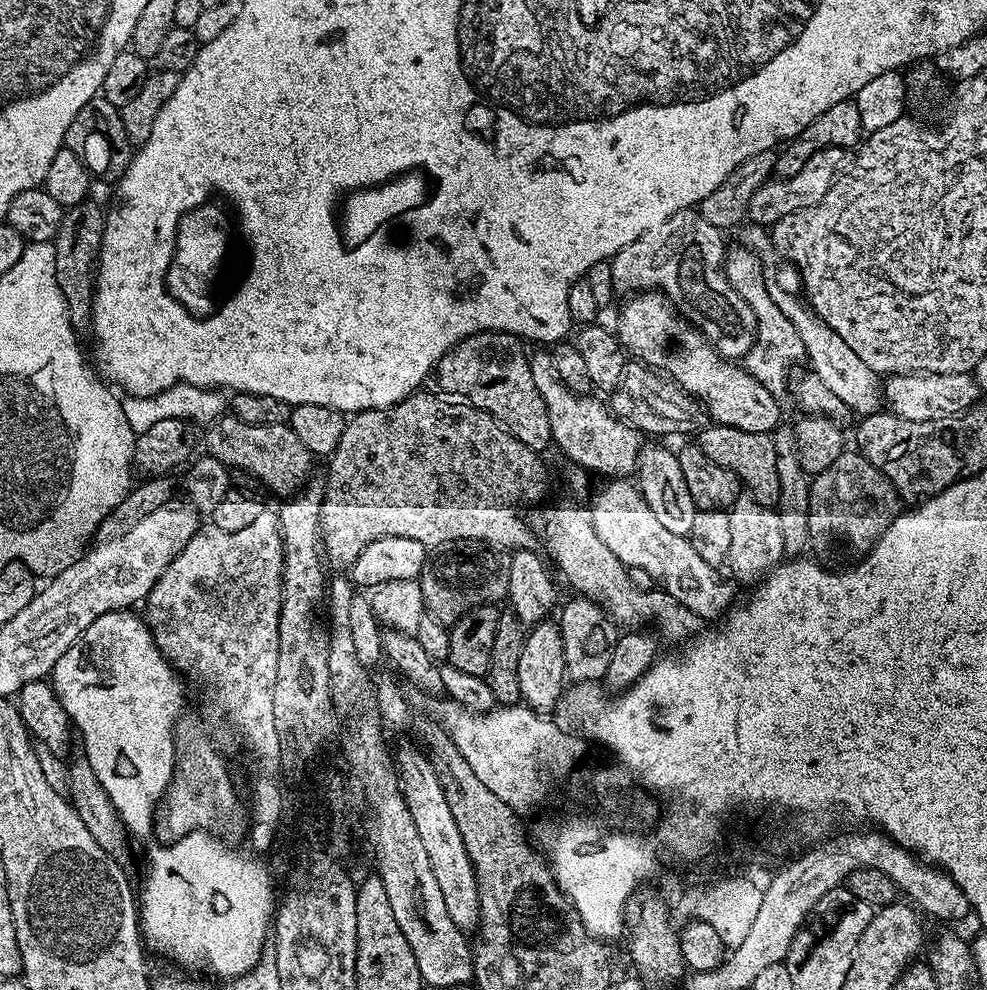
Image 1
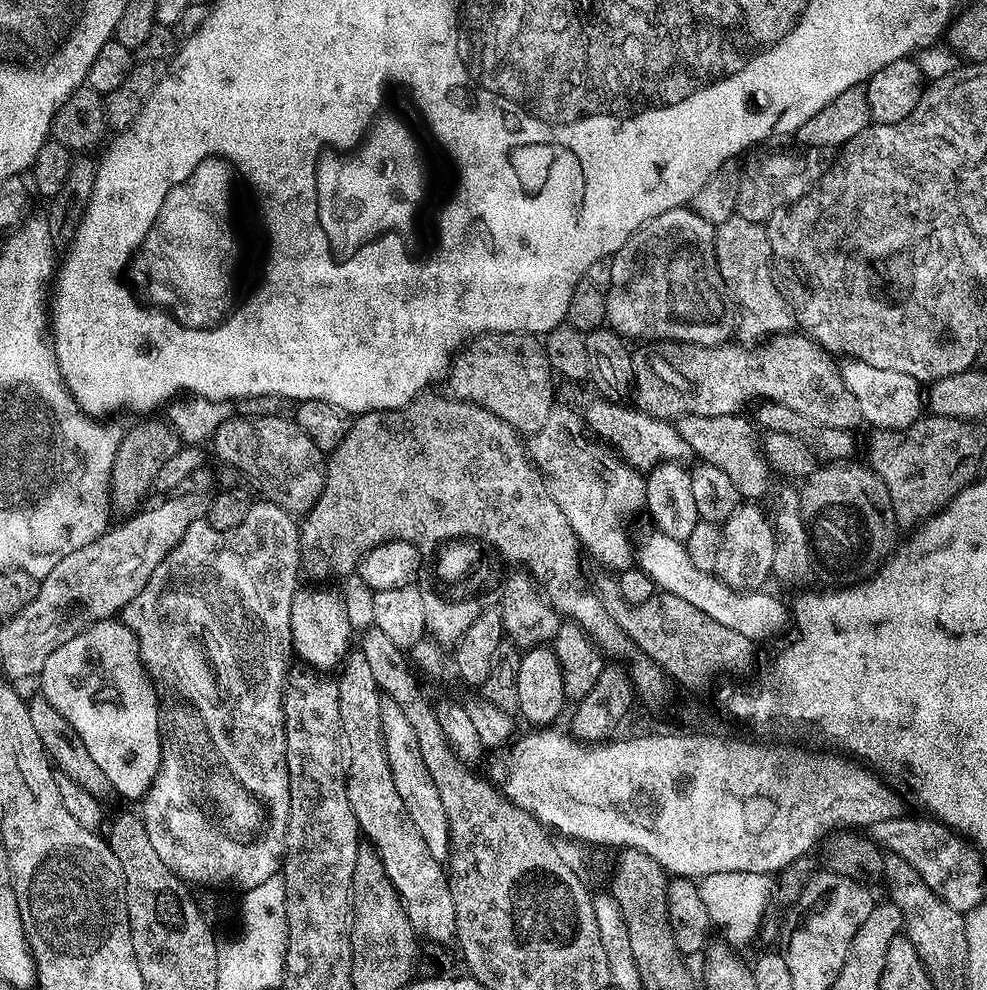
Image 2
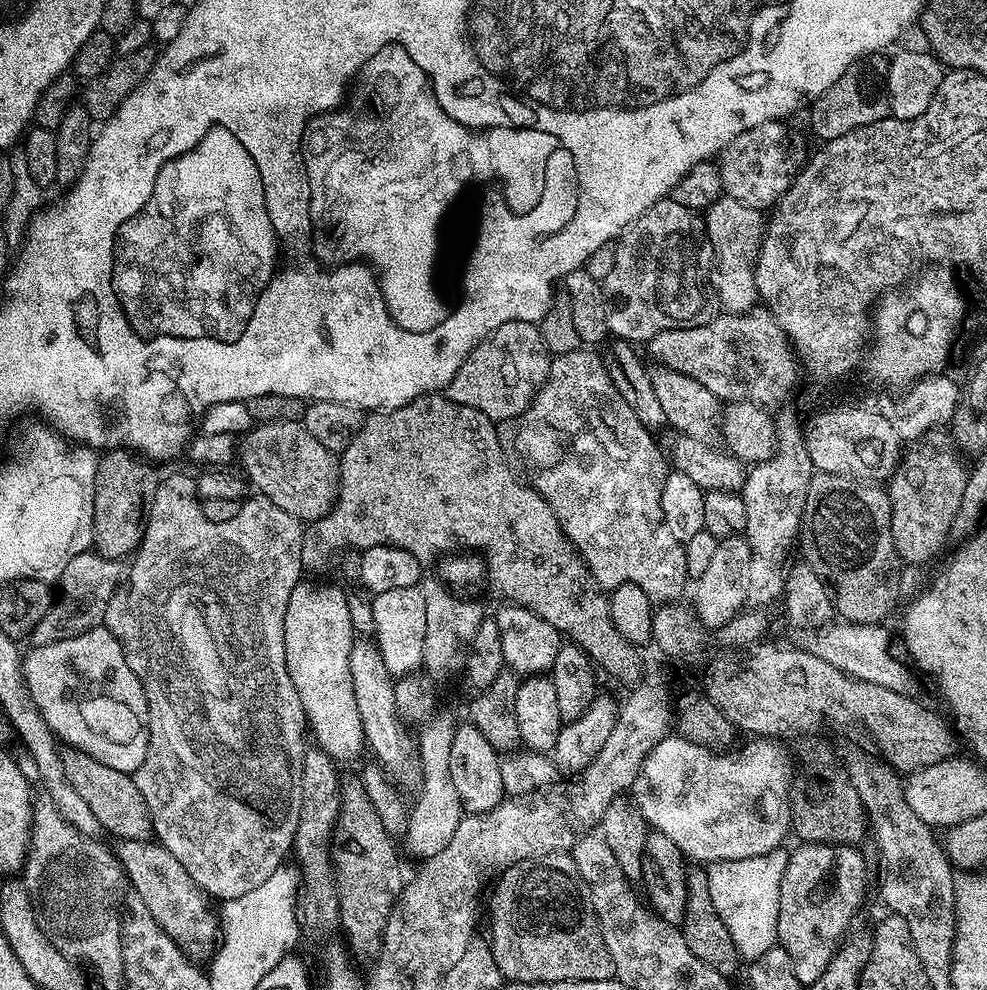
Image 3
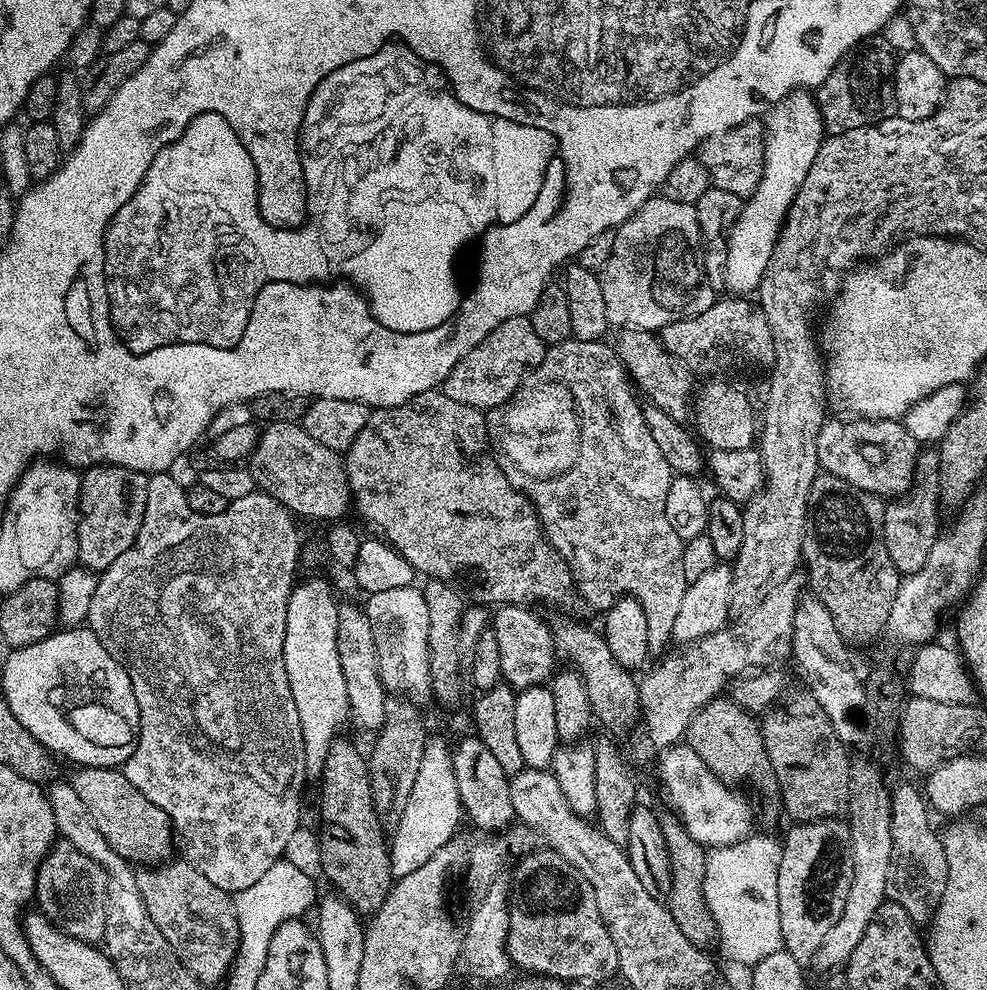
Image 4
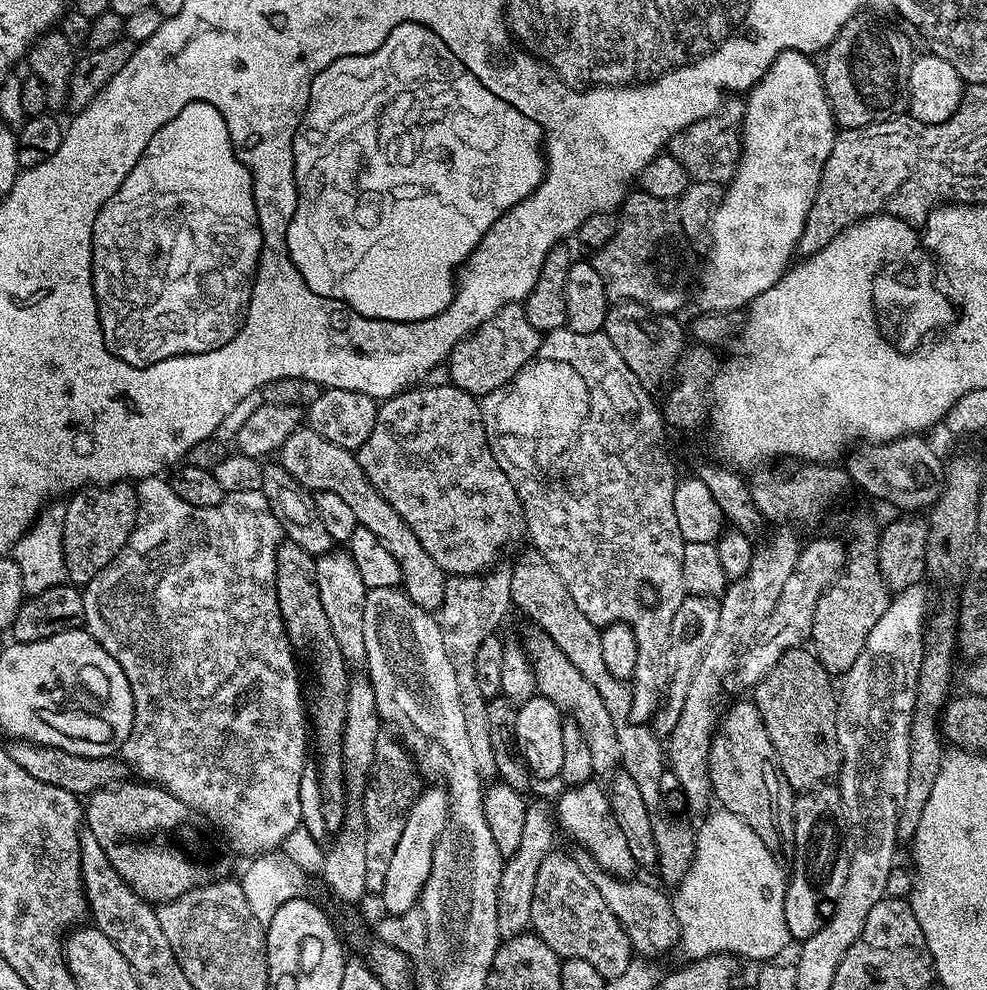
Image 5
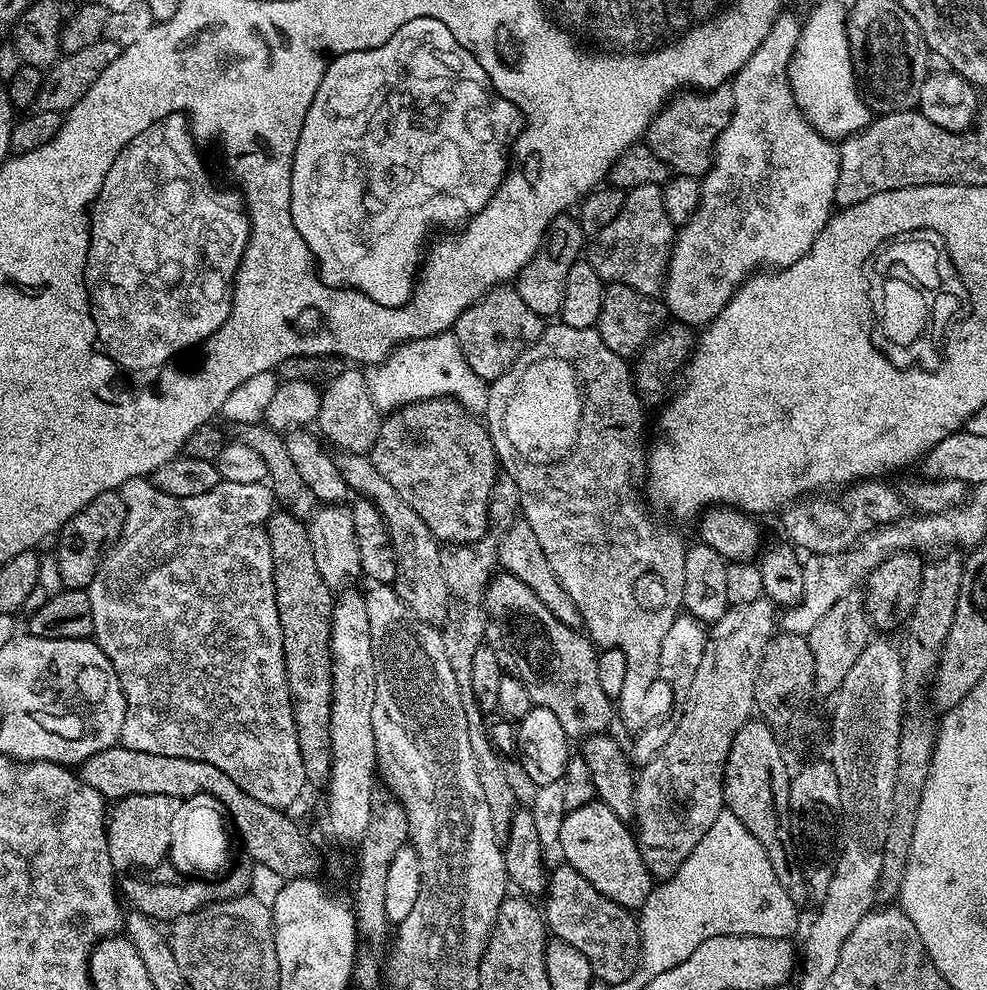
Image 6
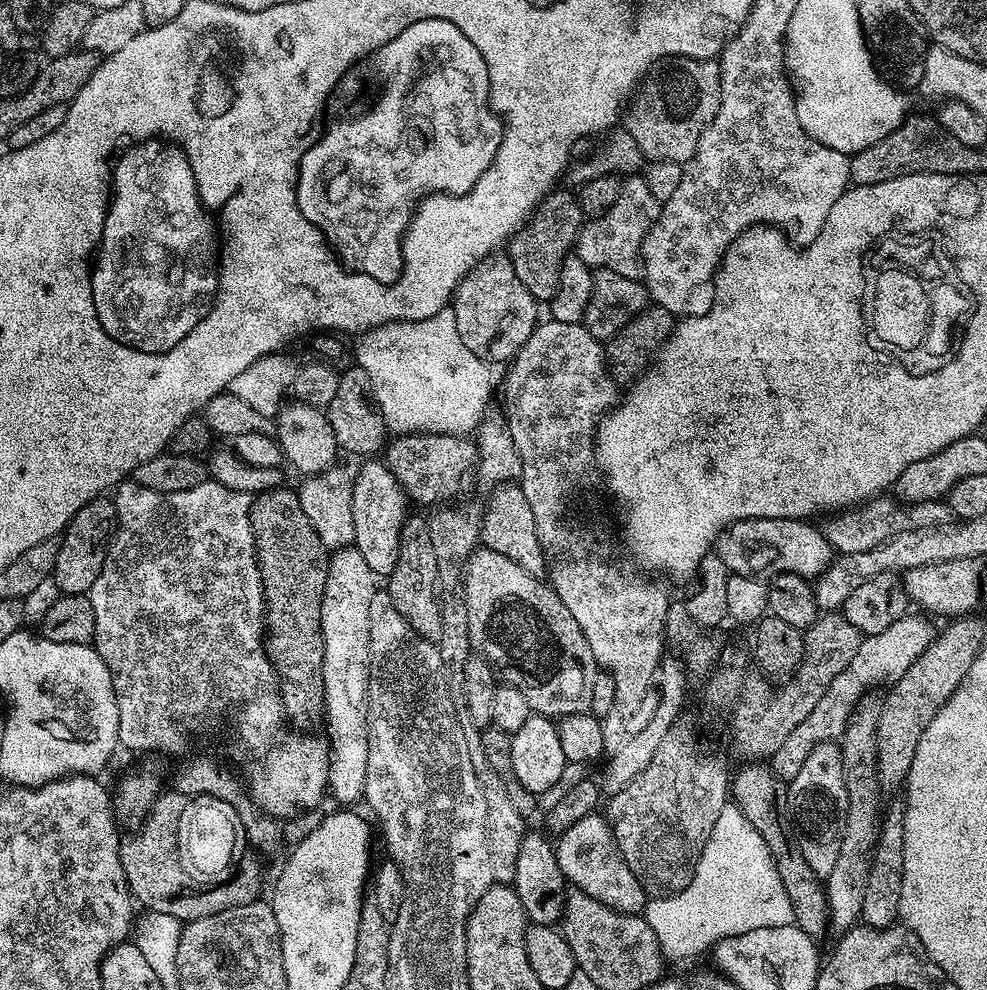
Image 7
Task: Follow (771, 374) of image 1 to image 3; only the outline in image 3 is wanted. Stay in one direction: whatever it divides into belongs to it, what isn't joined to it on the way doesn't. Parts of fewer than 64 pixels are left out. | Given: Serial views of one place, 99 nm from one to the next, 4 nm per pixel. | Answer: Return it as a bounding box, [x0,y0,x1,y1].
[702,196,766,313]

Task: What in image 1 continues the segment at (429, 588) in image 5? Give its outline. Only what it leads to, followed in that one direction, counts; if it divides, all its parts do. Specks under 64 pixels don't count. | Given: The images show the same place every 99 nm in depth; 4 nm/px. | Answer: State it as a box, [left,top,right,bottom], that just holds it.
[202,414,314,498]

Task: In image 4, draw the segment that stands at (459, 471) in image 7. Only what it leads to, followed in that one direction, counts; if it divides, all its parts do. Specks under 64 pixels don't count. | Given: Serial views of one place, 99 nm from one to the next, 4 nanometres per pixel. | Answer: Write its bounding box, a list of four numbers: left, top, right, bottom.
[344,390,578,608]

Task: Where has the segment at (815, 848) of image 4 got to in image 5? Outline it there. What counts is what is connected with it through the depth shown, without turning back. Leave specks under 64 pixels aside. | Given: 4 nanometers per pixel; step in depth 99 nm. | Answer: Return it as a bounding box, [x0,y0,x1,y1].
[784,783,848,942]

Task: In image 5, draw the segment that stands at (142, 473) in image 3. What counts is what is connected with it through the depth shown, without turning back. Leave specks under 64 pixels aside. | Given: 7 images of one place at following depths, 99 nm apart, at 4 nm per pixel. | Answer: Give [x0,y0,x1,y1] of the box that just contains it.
[62,482,137,586]

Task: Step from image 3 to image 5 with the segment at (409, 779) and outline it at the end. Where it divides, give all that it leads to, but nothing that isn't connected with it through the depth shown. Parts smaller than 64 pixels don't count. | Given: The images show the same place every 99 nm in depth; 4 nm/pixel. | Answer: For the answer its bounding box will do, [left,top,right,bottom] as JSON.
[316,550,369,662]

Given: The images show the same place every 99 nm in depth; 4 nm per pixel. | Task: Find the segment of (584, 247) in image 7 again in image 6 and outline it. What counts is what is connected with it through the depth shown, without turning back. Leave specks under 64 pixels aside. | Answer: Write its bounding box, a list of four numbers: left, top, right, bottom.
[586,184,674,296]

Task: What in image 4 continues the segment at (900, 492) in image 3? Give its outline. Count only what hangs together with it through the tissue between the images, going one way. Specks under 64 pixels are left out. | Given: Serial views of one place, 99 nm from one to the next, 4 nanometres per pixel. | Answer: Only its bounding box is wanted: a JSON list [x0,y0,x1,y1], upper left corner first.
[884,451,942,574]

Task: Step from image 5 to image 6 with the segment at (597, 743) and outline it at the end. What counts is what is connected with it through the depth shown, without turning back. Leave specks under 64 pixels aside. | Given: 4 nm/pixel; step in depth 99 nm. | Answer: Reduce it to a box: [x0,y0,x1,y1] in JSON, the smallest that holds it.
[482,571,614,738]

